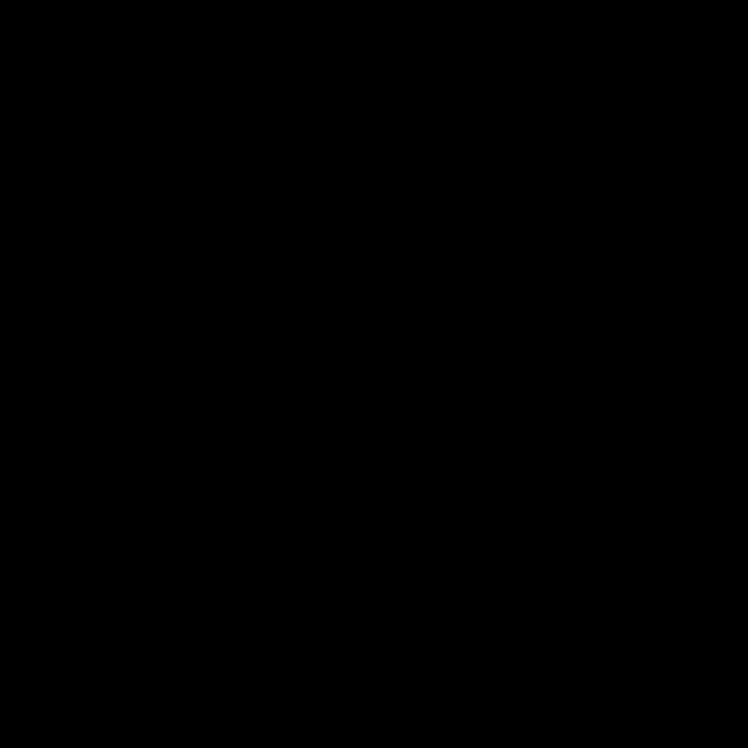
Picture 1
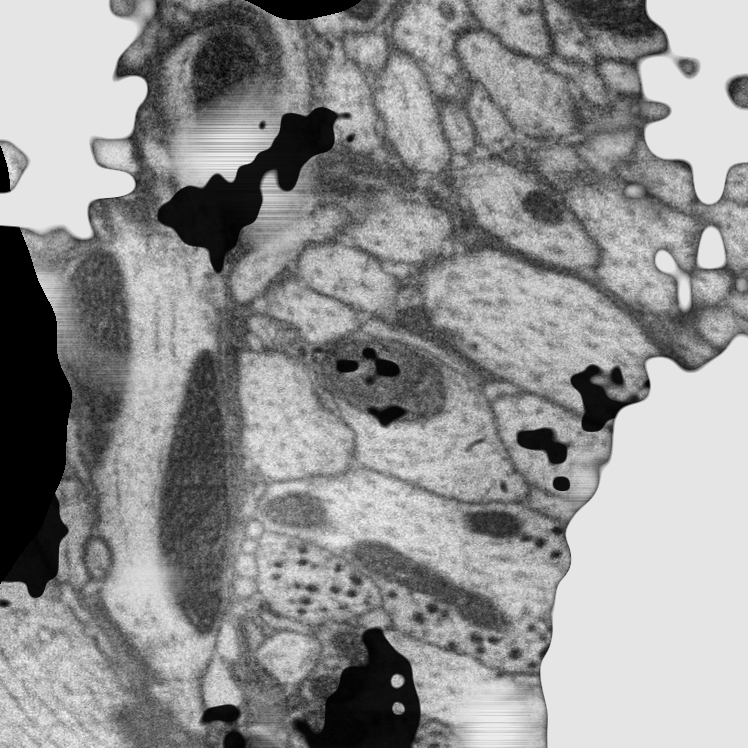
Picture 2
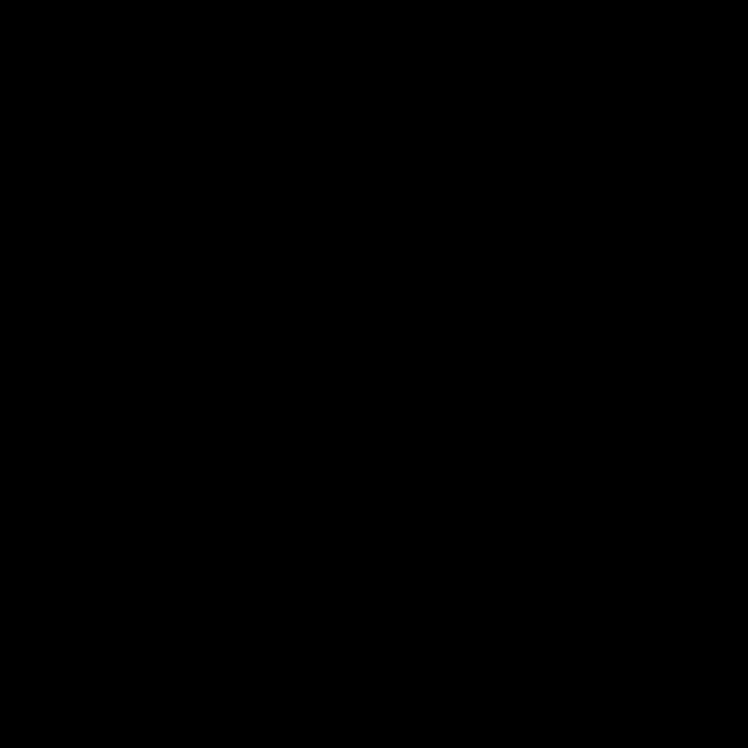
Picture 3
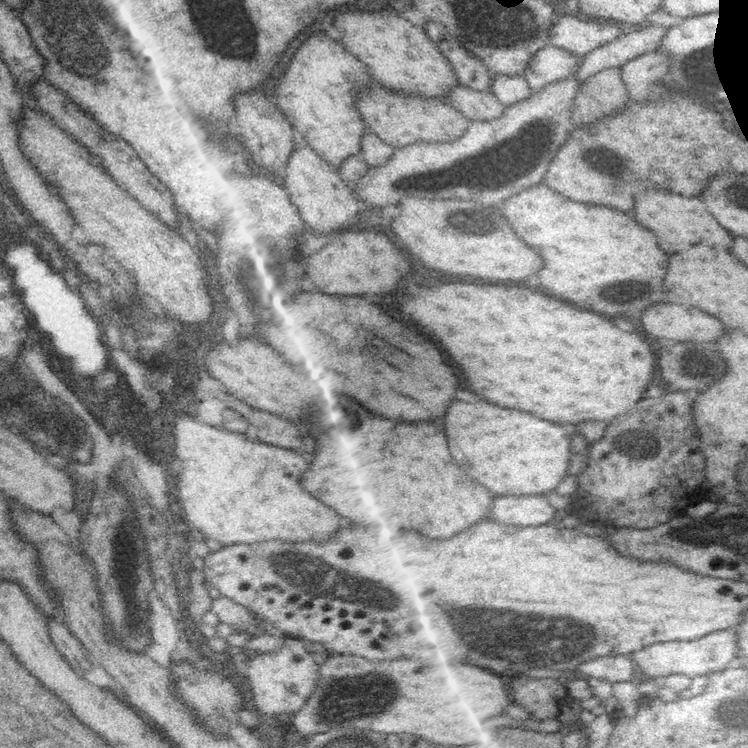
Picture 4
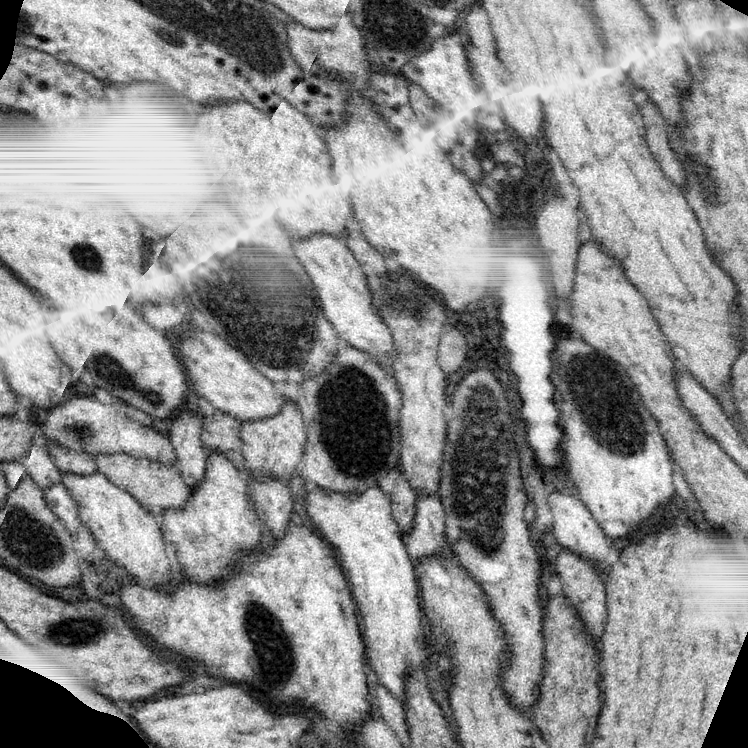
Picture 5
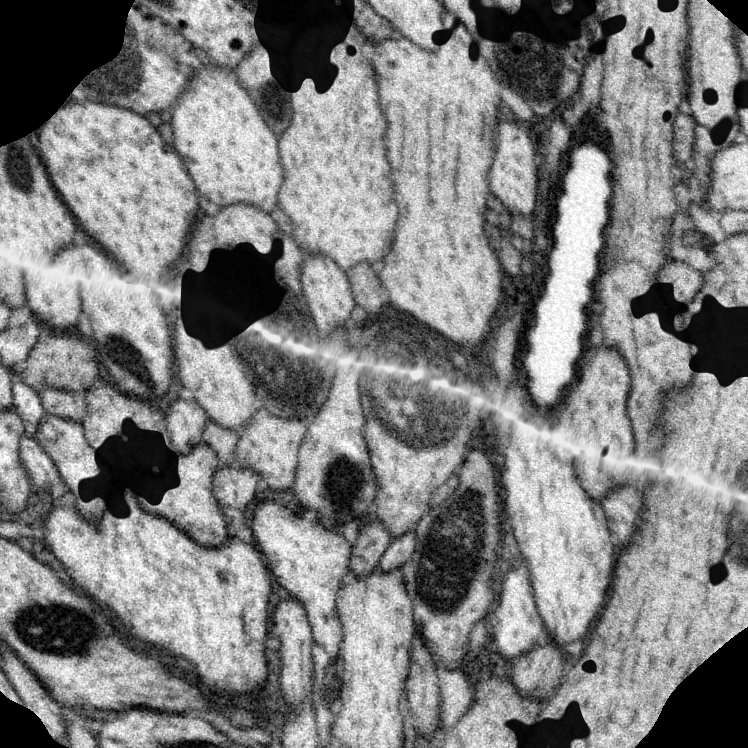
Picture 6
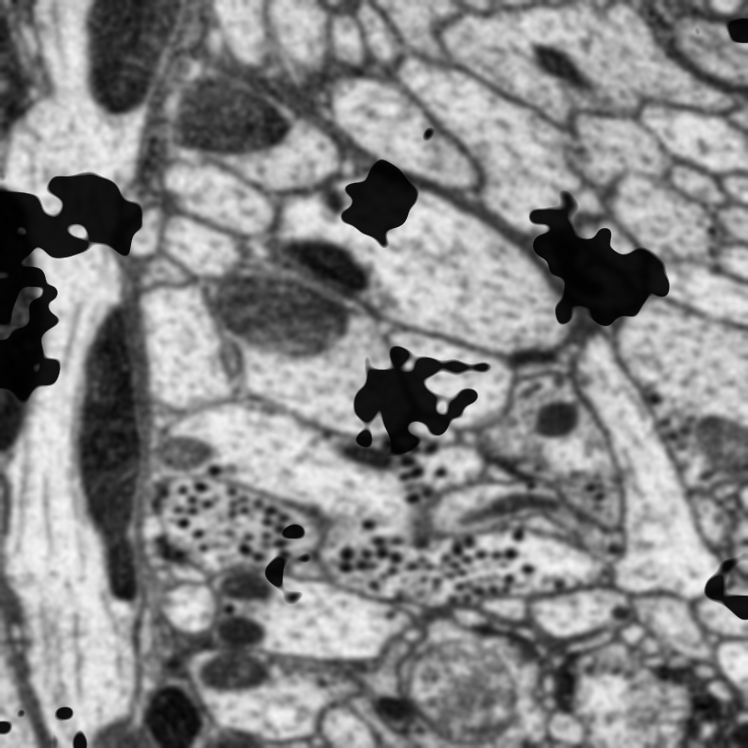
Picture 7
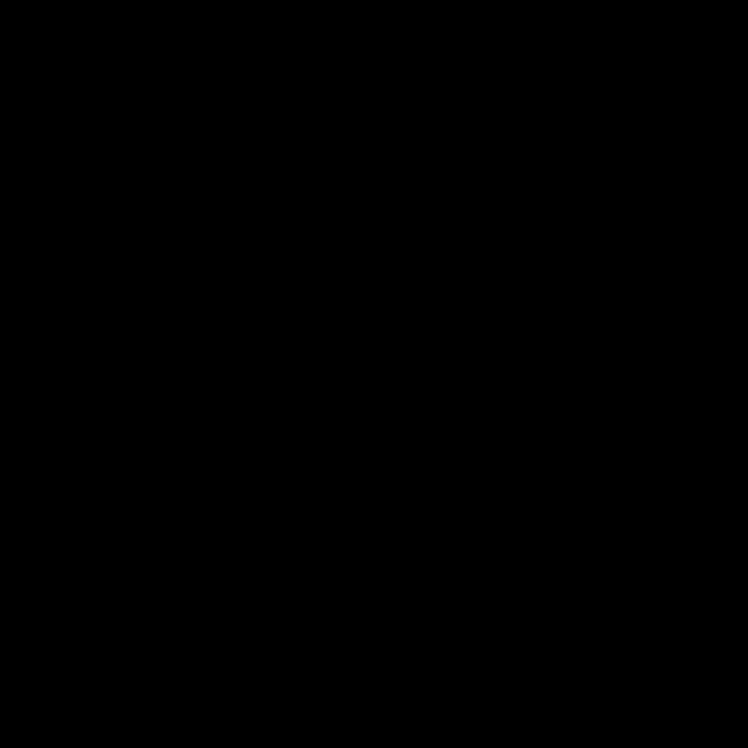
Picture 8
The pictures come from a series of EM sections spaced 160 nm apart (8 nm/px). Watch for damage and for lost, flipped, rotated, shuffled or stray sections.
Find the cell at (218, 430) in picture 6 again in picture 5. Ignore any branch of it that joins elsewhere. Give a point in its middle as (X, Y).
(220, 432)

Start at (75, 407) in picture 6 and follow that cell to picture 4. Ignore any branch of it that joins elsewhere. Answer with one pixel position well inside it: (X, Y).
(477, 105)

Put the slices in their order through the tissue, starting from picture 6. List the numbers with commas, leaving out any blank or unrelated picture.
6, 5, 4, 2, 7

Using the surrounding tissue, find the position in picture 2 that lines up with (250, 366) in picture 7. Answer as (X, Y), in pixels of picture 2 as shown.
(337, 423)

